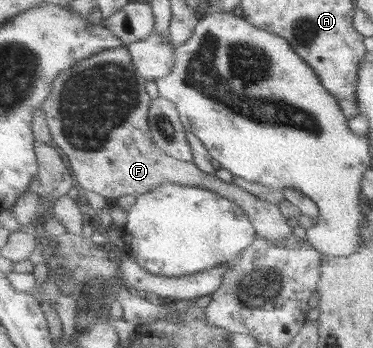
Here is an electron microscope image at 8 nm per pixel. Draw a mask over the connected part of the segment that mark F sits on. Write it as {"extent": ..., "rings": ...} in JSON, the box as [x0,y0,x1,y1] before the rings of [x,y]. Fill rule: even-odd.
{"extent":[42,45,294,241],"rings":[[[127,45],[105,50],[82,60],[73,69],[66,69],[55,80],[52,94],[42,107],[46,111],[54,143],[63,151],[81,190],[95,191],[116,203],[117,199],[125,195],[137,197],[150,193],[166,183],[204,187],[215,190],[242,205],[250,214],[251,221],[254,221],[254,226],[260,235],[269,237],[271,241],[285,241],[292,237],[294,227],[287,223],[288,217],[282,212],[282,207],[277,201],[266,194],[254,195],[245,191],[243,187],[236,185],[235,181],[227,183],[215,173],[203,171],[195,162],[173,157],[155,141],[150,127],[150,111],[154,100],[149,95],[148,85],[148,79],[137,69]]]}

